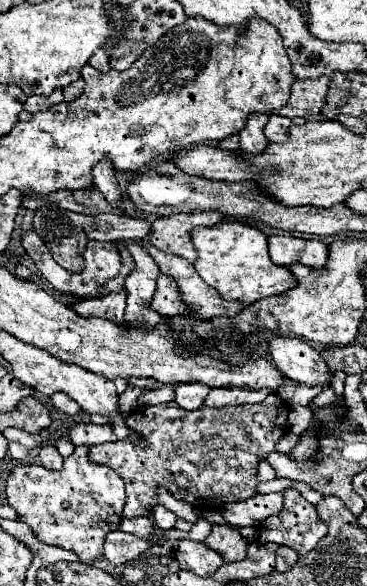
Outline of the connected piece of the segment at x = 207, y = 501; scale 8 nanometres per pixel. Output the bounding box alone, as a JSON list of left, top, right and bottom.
[89,392,289,518]

